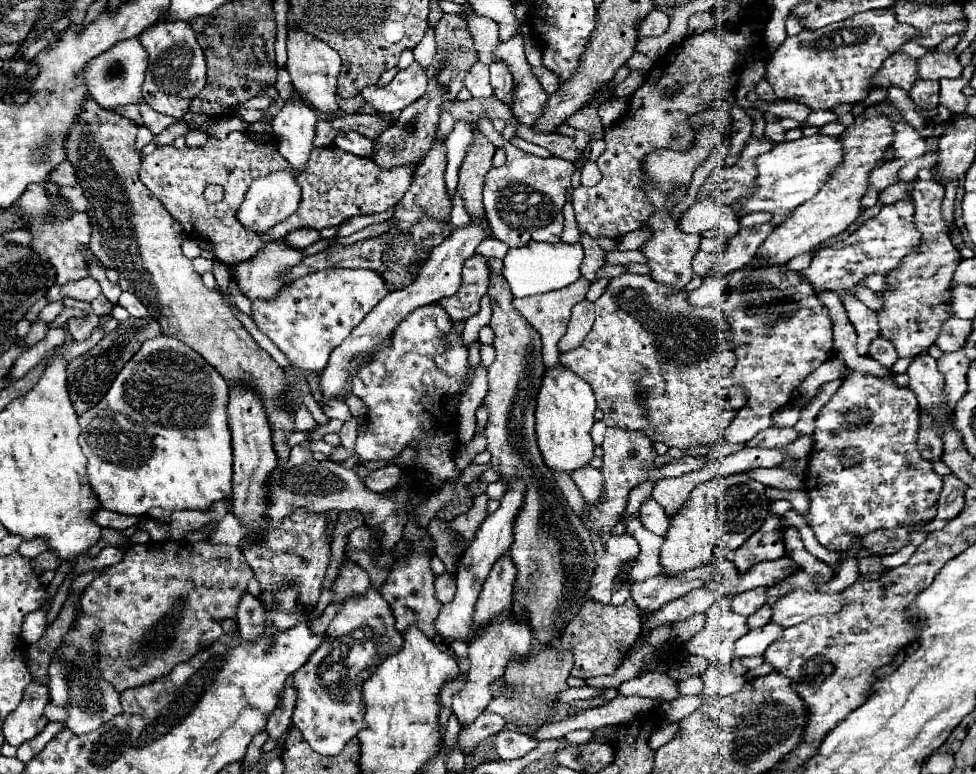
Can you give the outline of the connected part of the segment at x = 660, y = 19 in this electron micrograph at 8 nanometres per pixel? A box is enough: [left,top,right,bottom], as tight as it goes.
[639,9,669,37]

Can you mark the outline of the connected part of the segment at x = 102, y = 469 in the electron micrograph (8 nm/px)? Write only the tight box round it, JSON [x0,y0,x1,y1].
[79,335,233,515]

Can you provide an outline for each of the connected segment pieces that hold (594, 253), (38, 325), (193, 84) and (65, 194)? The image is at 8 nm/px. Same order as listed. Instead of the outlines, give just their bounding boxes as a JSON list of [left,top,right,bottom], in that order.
[[581,235,605,281],[17,319,49,347],[139,21,207,119],[59,185,88,212]]

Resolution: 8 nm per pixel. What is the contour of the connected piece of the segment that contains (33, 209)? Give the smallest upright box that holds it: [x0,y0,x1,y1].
[19,185,91,285]

